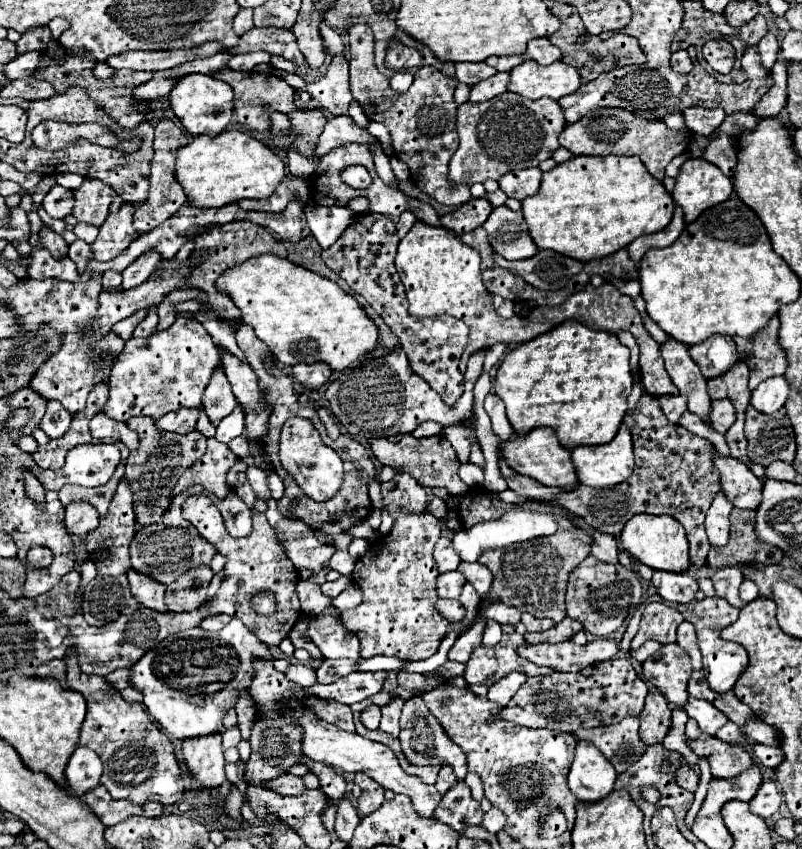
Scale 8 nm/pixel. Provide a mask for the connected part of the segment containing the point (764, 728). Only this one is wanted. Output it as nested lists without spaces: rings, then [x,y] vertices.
[[[749,721],[745,727],[743,727],[745,735],[751,737],[753,741],[757,743],[763,743],[763,745],[779,745],[779,733],[775,727],[767,725],[765,721]]]

